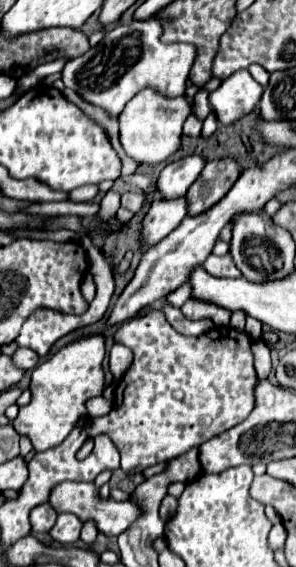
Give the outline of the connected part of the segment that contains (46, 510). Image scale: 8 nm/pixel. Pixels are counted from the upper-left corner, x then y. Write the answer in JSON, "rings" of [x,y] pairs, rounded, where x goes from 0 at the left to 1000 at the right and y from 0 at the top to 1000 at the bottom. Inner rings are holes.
{"rings":[[[132,889],[105,903],[105,931],[111,938],[166,938],[193,917],[193,903],[166,889]]]}

